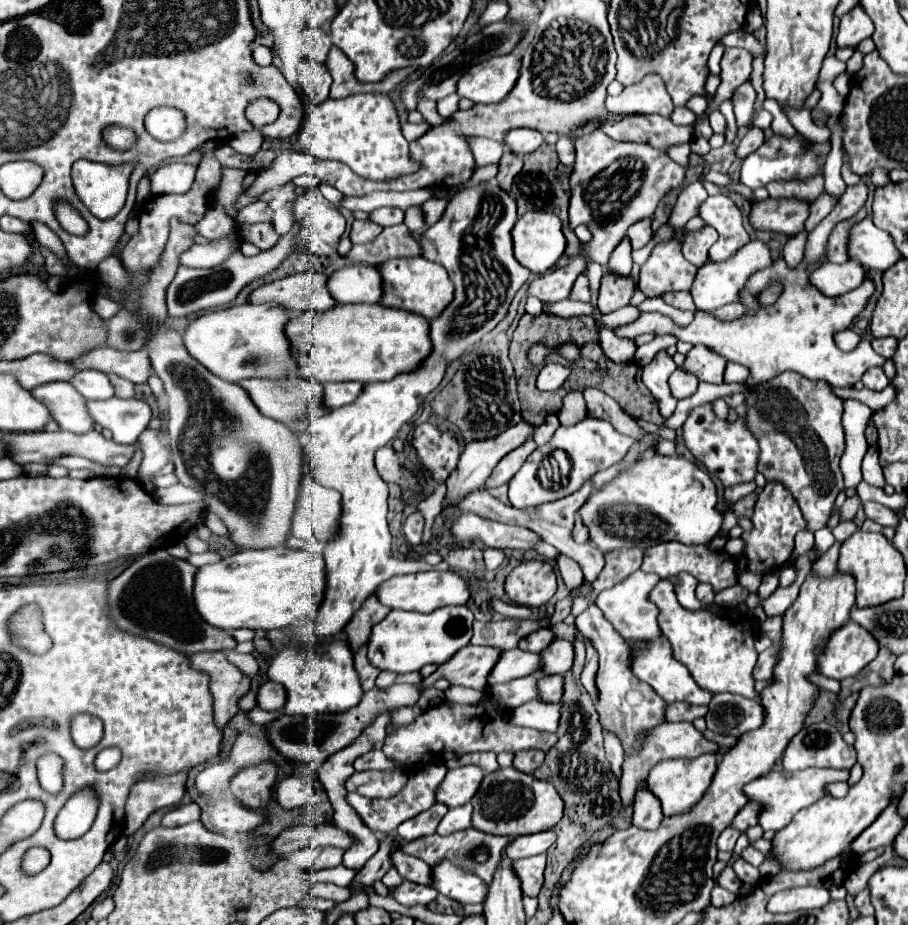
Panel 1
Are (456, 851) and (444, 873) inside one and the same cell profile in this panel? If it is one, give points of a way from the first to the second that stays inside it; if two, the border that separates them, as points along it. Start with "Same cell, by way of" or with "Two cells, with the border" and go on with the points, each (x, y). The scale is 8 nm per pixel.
Two cells, with the border (432, 867), (438, 866), (443, 860), (447, 859), (451, 864), (461, 868), (461, 870), (479, 876), (488, 885)

